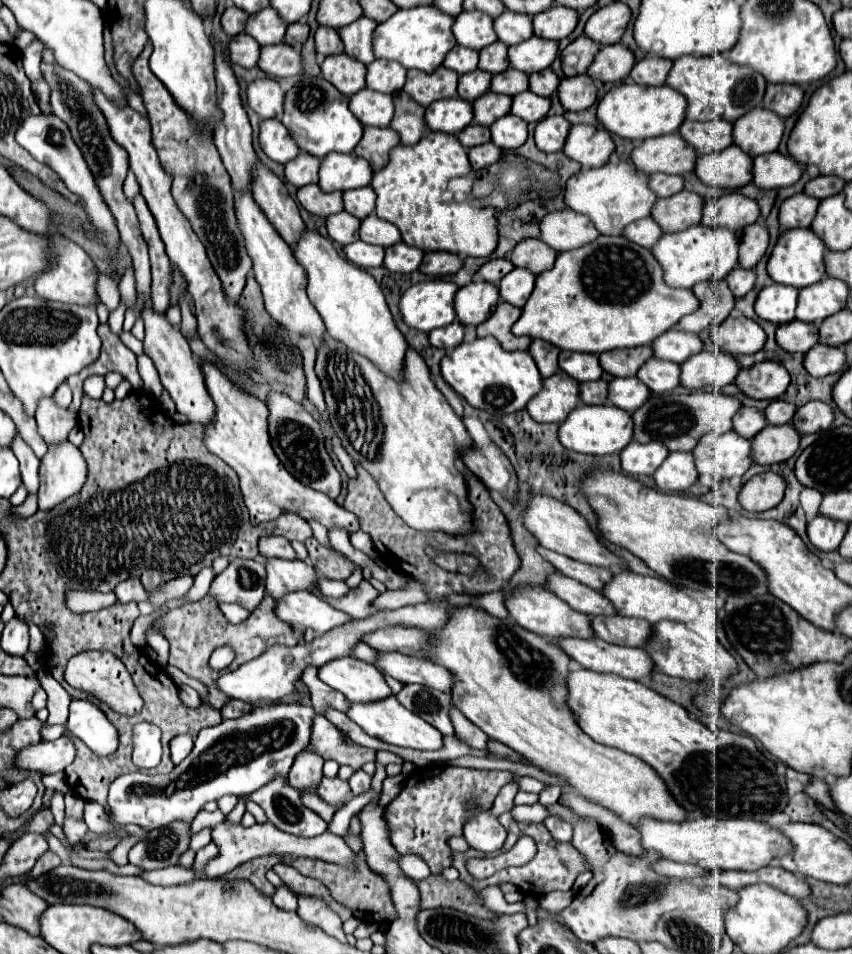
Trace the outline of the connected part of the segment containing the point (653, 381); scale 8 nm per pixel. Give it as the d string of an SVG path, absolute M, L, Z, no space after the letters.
M650 358L640 370L638 370L638 378L656 394L662 392L670 392L674 388L680 386L680 366L674 362L666 362L666 360L658 360L658 358Z

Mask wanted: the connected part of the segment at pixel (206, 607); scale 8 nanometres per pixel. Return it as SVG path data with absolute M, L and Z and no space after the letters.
M266 596L258 608L248 616L248 620L244 620L242 624L230 624L224 614L214 608L214 604L210 604L210 600L202 600L202 602L194 602L194 604L184 604L182 608L170 610L168 614L164 614L160 618L160 626L158 626L160 634L170 642L170 664L180 668L184 674L204 682L208 686L208 696L202 700L204 704L220 710L230 698L222 696L222 692L218 692L214 688L214 680L220 676L218 672L214 672L208 666L208 658L212 654L214 648L222 646L222 644L230 644L236 652L234 662L230 664L228 670L236 670L240 664L254 660L254 656L264 654L270 646L296 646L302 638L294 636L294 632L290 632L290 626L282 620L278 620L278 616L274 616L274 600L272 596Z

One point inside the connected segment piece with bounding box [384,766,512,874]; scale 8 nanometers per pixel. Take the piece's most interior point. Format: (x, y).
(430, 809)

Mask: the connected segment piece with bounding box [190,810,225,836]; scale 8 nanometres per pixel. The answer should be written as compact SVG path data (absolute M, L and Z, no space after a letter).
M220 810L214 812L200 811L191 823L190 836L198 834L205 827L212 827L222 822L225 815Z

